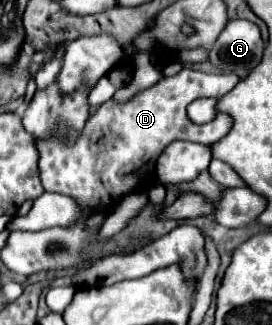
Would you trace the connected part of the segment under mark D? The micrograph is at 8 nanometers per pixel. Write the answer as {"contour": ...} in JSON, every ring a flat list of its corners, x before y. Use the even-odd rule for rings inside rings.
{"contour":[[182,69,174,77,164,77,146,91,134,95,128,103,104,103,88,119,74,147,64,147,58,139,38,141,38,167,46,191,72,195,78,203,90,205,94,211,112,207,122,195,154,183,152,167,162,149,176,141,212,143,222,139,232,119,218,115,214,123,192,125,186,117,186,107,202,97,222,97,236,87,236,75,208,75,194,69]]}

